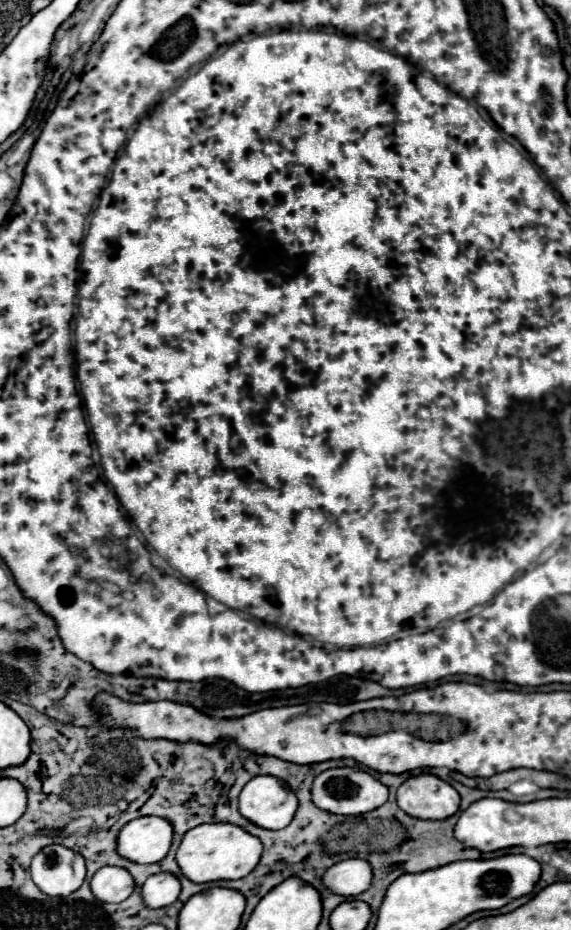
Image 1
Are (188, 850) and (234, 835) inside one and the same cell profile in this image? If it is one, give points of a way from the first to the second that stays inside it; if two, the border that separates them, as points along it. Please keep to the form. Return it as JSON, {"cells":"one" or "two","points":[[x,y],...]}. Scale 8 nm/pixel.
{"cells":"one","points":[[234,837]]}

